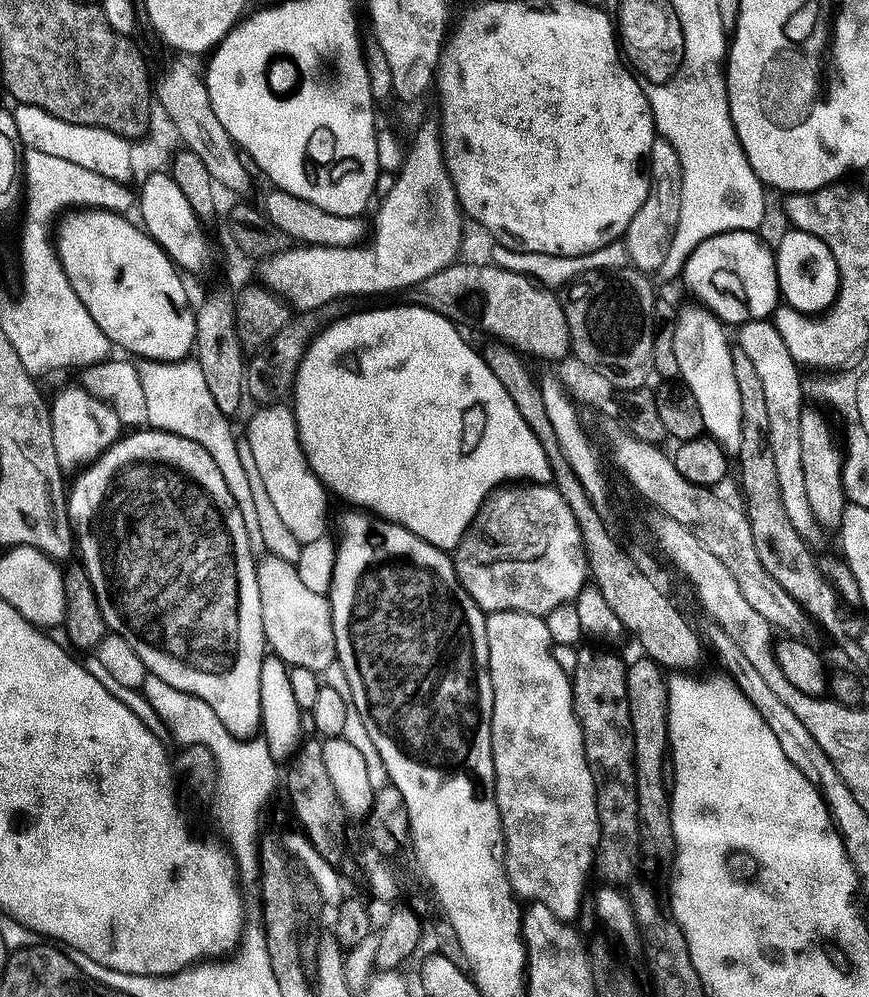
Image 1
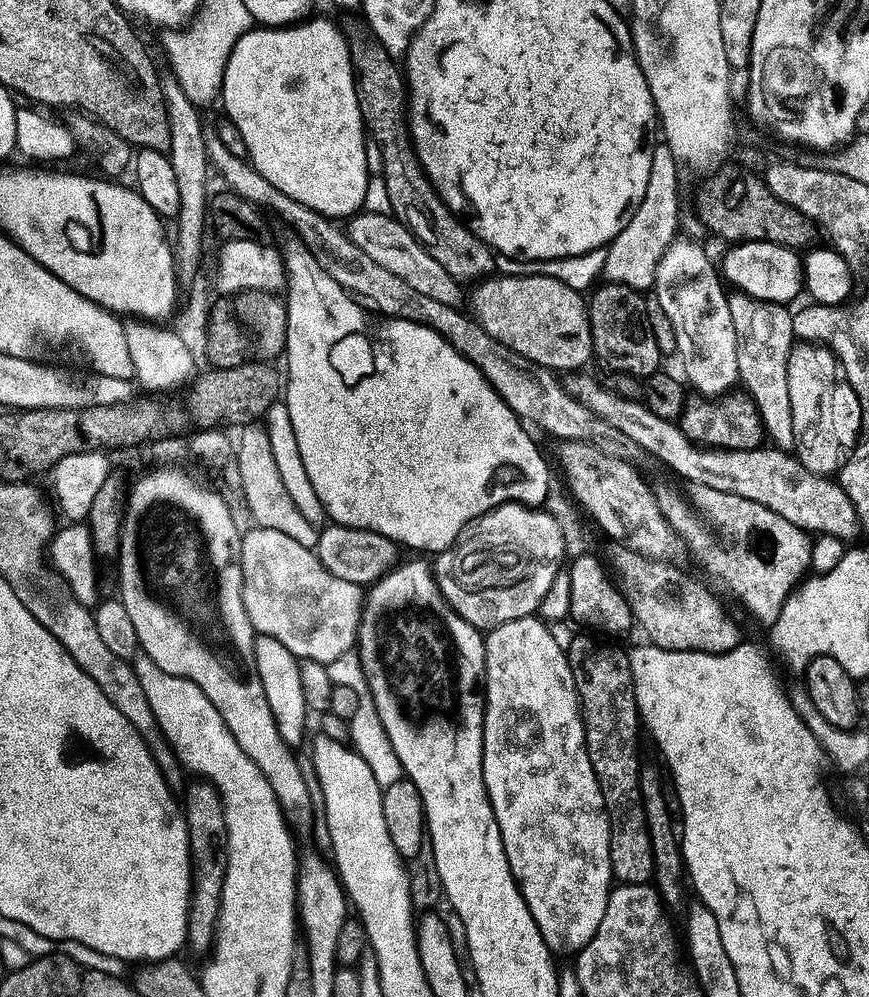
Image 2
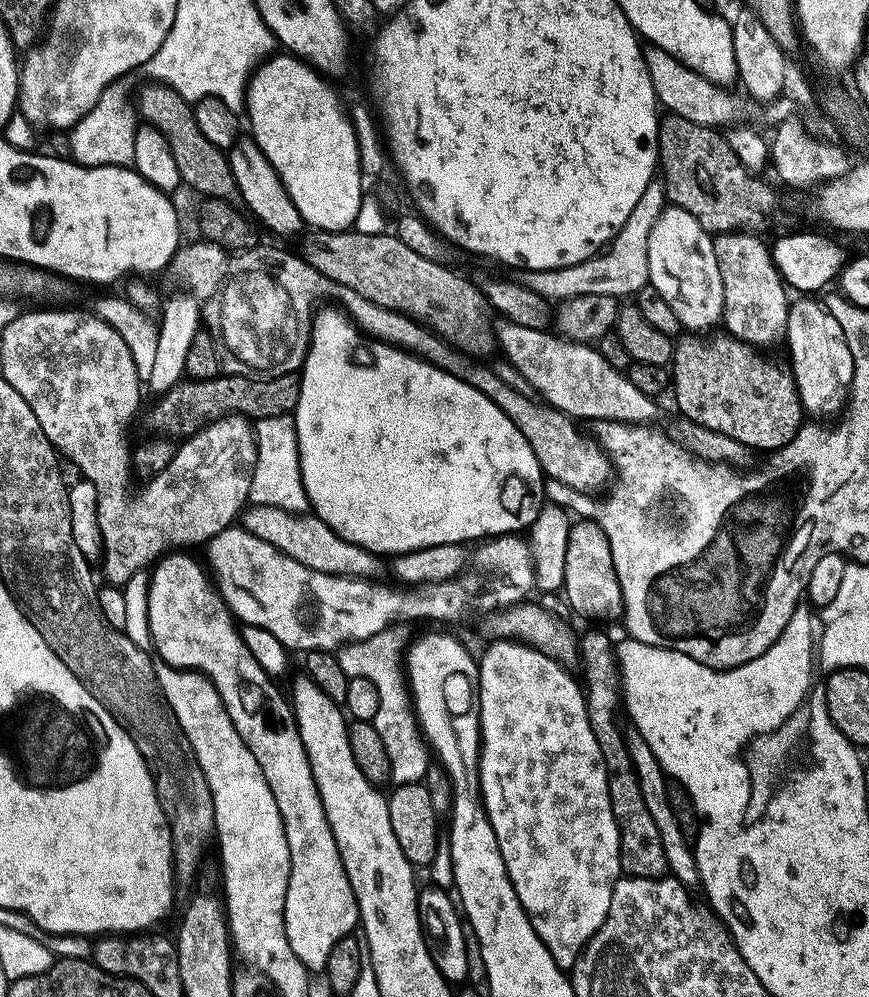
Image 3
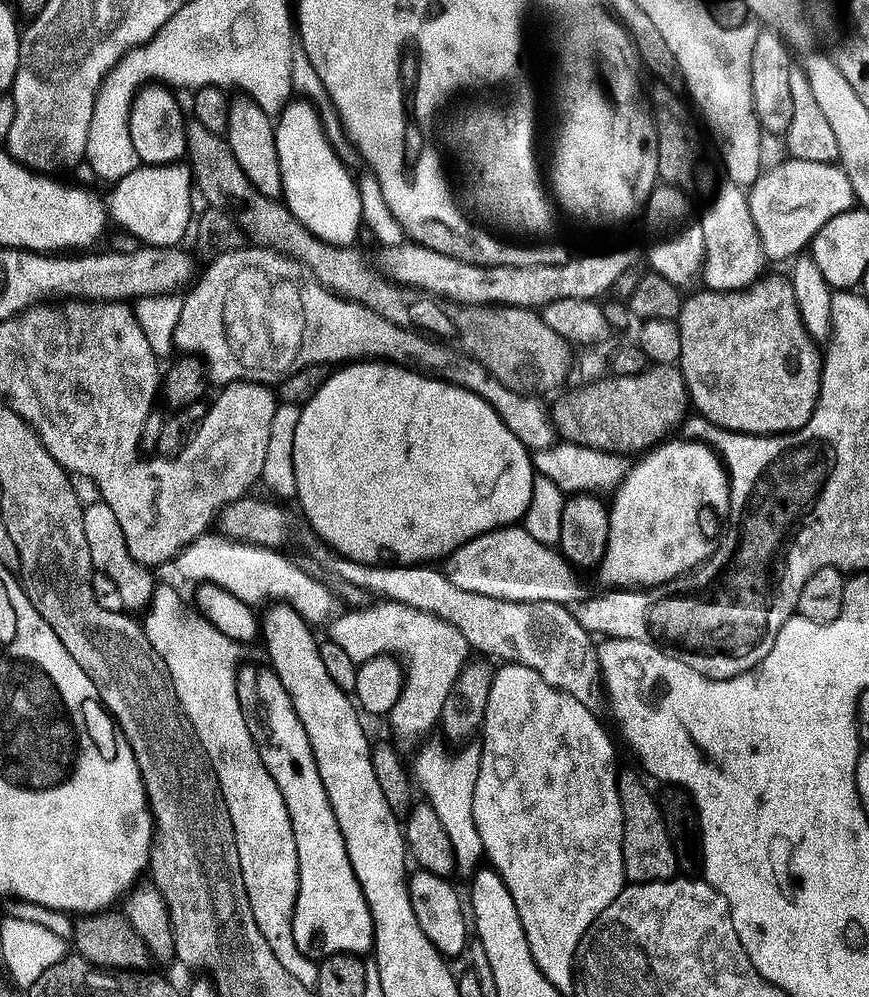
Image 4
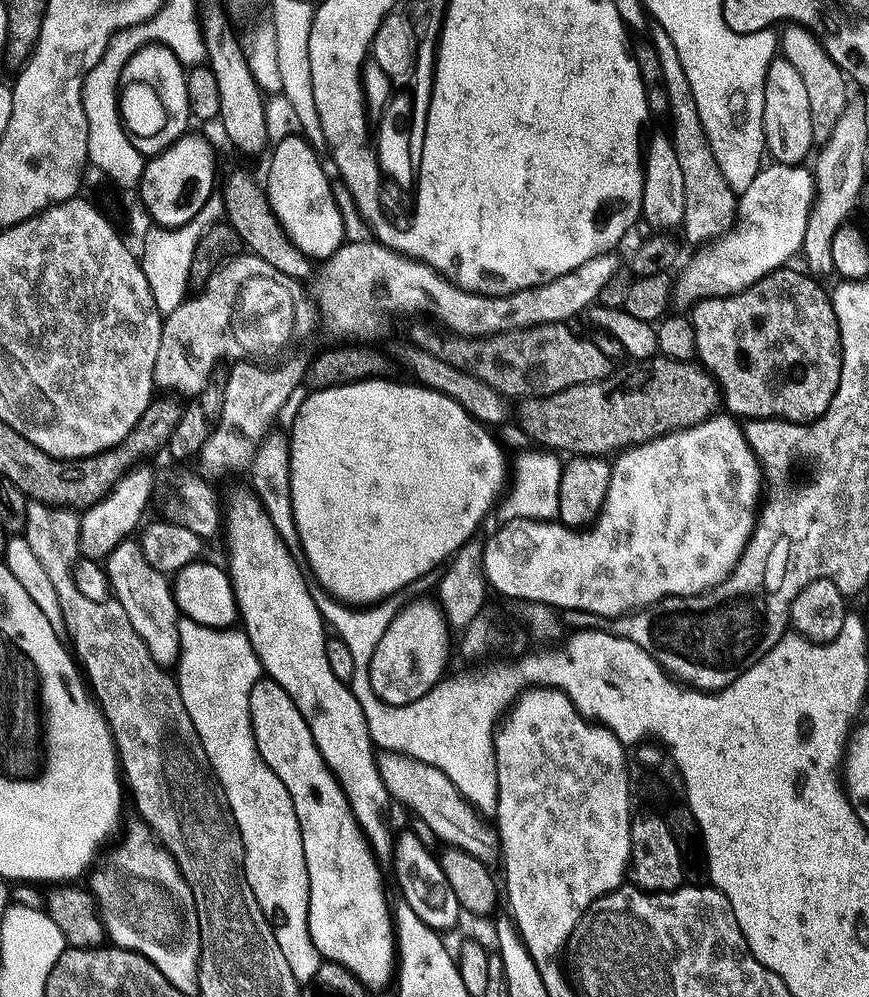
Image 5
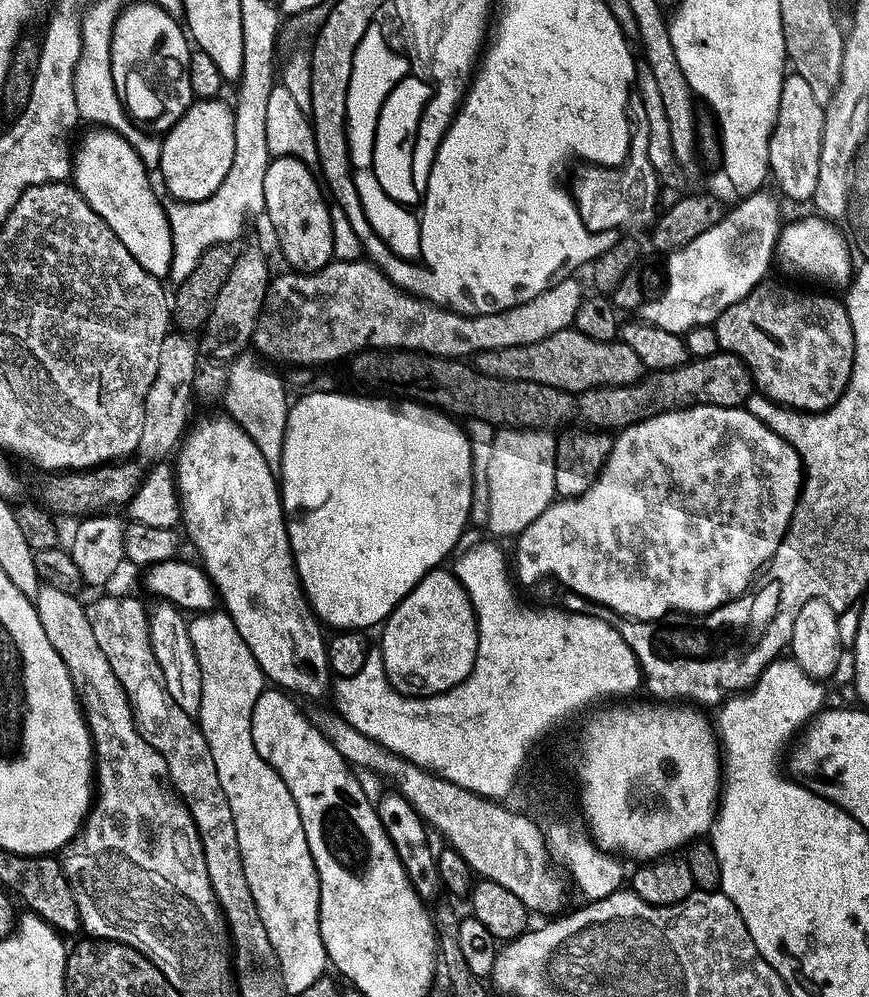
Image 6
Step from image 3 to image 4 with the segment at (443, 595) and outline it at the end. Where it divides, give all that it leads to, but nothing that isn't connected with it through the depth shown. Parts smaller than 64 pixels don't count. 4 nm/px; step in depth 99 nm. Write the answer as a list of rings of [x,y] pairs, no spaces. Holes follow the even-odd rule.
[[[207,534],[181,550],[174,560],[174,567],[180,571],[181,578],[189,580],[192,586],[213,584],[253,606],[286,604],[308,624],[327,625],[337,611],[331,590],[322,581],[303,572],[284,555],[280,550],[234,542],[219,534]]]

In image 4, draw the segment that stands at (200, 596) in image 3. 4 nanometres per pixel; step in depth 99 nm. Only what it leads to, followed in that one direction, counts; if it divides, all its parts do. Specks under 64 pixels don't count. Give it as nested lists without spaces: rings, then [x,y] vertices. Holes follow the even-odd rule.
[[[256,664],[250,665],[249,668],[248,665],[241,667],[239,674],[236,675],[236,685],[238,702],[242,706],[246,726],[250,726],[250,738],[254,738],[254,746],[258,746],[262,762],[266,770],[270,770],[270,778],[274,778],[274,782],[278,782],[278,790],[282,790],[282,798],[286,802],[286,810],[294,826],[294,842],[298,842],[300,889],[292,923],[294,940],[302,954],[313,958],[333,956],[335,952],[371,953],[376,942],[374,918],[370,914],[366,894],[358,882],[358,874],[354,874],[354,866],[346,850],[346,838],[342,838],[334,806],[330,806],[326,786],[322,786],[322,774],[318,774],[314,750],[310,746],[310,738],[306,738],[306,726],[302,726],[294,710],[294,702],[290,702],[290,694],[286,694],[286,686],[282,686],[278,674],[273,672],[271,667],[263,667],[259,668]]]

